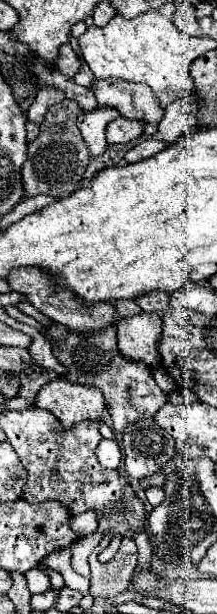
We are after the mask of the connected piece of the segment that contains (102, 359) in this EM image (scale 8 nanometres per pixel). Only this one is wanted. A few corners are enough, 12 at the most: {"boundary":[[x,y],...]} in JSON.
{"boundary":[[52,322],[72,384],[100,388],[116,432],[168,402],[150,366],[120,358],[116,326]]}

